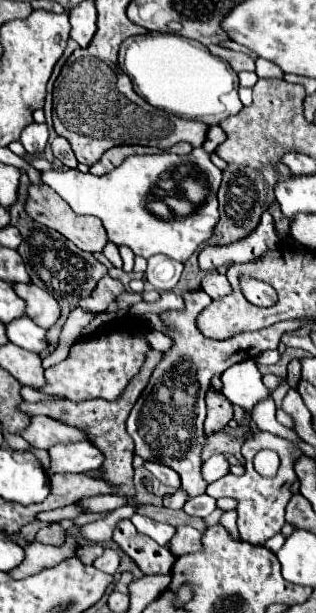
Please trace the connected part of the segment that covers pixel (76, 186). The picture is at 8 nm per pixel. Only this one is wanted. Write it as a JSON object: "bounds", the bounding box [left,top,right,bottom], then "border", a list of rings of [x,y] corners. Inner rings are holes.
{"bounds":[40,147,222,263],"border":[[[202,147],[194,149],[190,155],[132,155],[102,177],[78,169],[48,169],[40,171],[40,179],[52,187],[74,213],[98,217],[114,245],[126,245],[134,255],[144,259],[162,253],[184,263],[210,239],[218,223],[216,191],[222,181],[222,171],[210,161],[210,155]],[[150,201],[172,203],[172,217],[160,219],[148,211],[146,205]]]}

